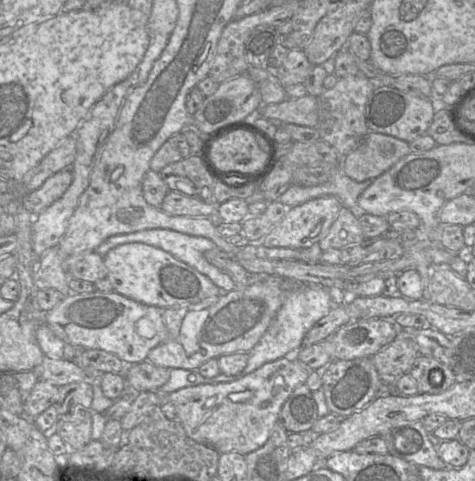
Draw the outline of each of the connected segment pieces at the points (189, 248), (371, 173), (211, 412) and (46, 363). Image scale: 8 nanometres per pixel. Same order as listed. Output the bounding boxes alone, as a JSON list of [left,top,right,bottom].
[[94,229,236,293],[342,132,409,182],[166,355,311,455],[32,356,88,386]]

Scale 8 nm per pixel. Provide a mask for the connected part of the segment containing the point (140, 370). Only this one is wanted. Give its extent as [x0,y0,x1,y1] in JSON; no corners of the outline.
[122,360,170,392]

